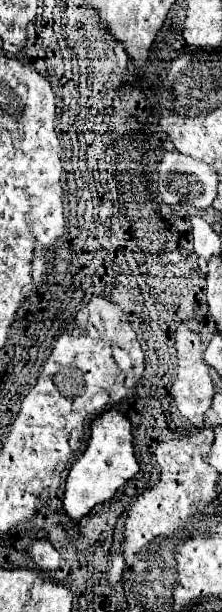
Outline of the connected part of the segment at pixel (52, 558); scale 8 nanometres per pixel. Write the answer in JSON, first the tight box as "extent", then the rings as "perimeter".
{"extent":[33,539,61,571],"perimeter":[[[37,539],[33,543],[33,561],[45,571],[57,571],[61,557],[59,551],[53,549],[53,545],[47,539]]]}

